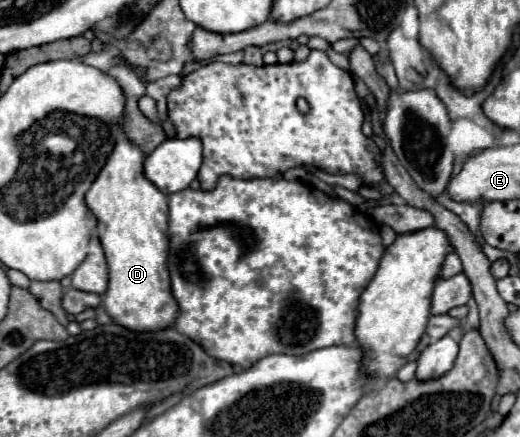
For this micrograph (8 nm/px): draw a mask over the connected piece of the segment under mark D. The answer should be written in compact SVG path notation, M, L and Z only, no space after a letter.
M123 135L85 195L87 209L97 217L97 233L109 265L109 289L103 295L103 307L115 323L131 331L163 329L173 325L177 317L167 273L169 197L145 177L143 163L141 147Z

